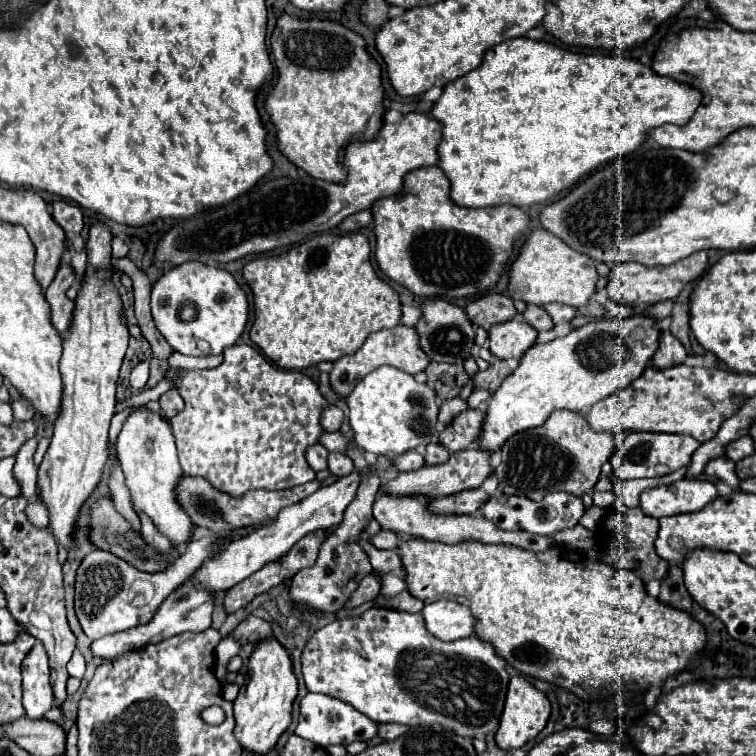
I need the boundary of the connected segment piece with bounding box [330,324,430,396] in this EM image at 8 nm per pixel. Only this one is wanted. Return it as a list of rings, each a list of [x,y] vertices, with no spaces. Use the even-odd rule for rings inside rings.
[[[398,324],[398,326],[390,328],[390,330],[380,330],[380,332],[370,334],[368,340],[364,342],[364,346],[356,354],[342,356],[340,360],[336,360],[334,370],[330,372],[330,382],[332,382],[332,388],[340,396],[348,396],[354,390],[354,386],[366,374],[370,374],[372,370],[376,370],[382,364],[396,366],[396,368],[400,368],[400,370],[404,370],[408,374],[418,374],[418,372],[424,372],[428,368],[428,362],[430,362],[428,356],[424,354],[424,350],[420,350],[420,334],[416,334],[416,328]]]

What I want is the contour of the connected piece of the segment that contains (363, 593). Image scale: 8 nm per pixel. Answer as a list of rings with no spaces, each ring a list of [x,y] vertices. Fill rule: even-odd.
[[[368,574],[368,578],[364,578],[362,582],[360,582],[360,588],[352,594],[354,598],[352,598],[352,604],[348,604],[350,608],[354,608],[354,606],[360,606],[360,604],[364,604],[364,602],[370,602],[370,600],[374,600],[376,596],[378,596],[378,592],[380,592],[380,576],[376,576],[376,574]]]

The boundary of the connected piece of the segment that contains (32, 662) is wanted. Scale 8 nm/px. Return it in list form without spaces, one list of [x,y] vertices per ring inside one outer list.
[[[36,642],[32,652],[24,658],[22,676],[24,676],[22,704],[26,708],[26,716],[44,718],[48,710],[56,708],[56,696],[48,678],[48,654],[44,654],[44,646],[40,646],[40,642]]]

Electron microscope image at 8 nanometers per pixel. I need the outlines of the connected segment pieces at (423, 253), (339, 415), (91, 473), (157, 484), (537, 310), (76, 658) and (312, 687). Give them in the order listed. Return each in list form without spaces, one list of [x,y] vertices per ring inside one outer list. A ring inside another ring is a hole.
[[[418,168],[404,178],[404,190],[396,196],[376,200],[374,232],[376,232],[376,260],[382,272],[404,284],[410,292],[422,298],[446,296],[446,298],[476,298],[488,294],[508,266],[514,252],[514,244],[530,230],[530,216],[518,206],[496,206],[496,208],[464,208],[452,204],[450,184],[446,174],[438,168]]]
[[[328,406],[324,412],[322,412],[322,418],[320,418],[320,424],[324,426],[324,430],[328,432],[336,432],[340,430],[340,426],[346,422],[346,414],[336,408],[336,406]]]
[[[88,268],[86,280],[78,292],[76,298],[76,310],[74,320],[70,326],[70,334],[64,336],[64,354],[60,360],[60,372],[64,376],[64,402],[62,402],[62,414],[54,426],[54,436],[50,442],[50,448],[44,454],[42,464],[38,466],[38,486],[42,492],[42,502],[46,504],[48,516],[50,516],[50,530],[56,538],[56,544],[64,546],[66,550],[76,548],[76,524],[78,514],[84,502],[92,496],[96,486],[102,480],[104,466],[108,462],[108,428],[110,420],[114,416],[116,408],[116,380],[118,370],[124,358],[124,352],[128,348],[128,328],[120,318],[122,300],[110,280],[112,272],[94,272]]]
[[[132,412],[132,416],[124,422],[122,432],[118,434],[116,450],[122,472],[126,476],[126,486],[132,494],[132,508],[140,514],[146,514],[174,548],[184,548],[190,542],[196,524],[188,518],[186,510],[176,500],[176,488],[180,484],[180,476],[184,476],[184,470],[180,470],[178,452],[168,420],[158,412]]]
[[[528,306],[526,312],[522,314],[522,318],[532,326],[536,328],[538,332],[548,332],[554,328],[554,322],[548,318],[548,312],[542,308],[542,306]]]
[[[74,650],[72,658],[68,662],[68,674],[70,676],[76,676],[76,678],[82,678],[84,676],[84,670],[86,670],[86,660],[80,654],[80,650]]]
[[[370,608],[366,610],[362,616],[354,616],[354,618],[344,618],[344,620],[334,620],[328,626],[320,628],[306,644],[304,652],[302,652],[302,674],[304,674],[304,682],[308,692],[322,692],[334,698],[340,698],[348,704],[352,704],[356,710],[364,712],[366,716],[370,716],[372,720],[384,724],[384,722],[398,722],[398,724],[408,724],[408,726],[432,726],[432,724],[440,724],[446,730],[452,730],[454,734],[460,736],[468,736],[468,738],[484,738],[486,734],[494,732],[496,726],[500,724],[500,714],[504,710],[504,698],[506,698],[506,690],[508,690],[508,664],[504,662],[504,658],[500,658],[500,654],[496,654],[492,644],[482,642],[476,636],[468,636],[456,642],[444,642],[436,636],[432,636],[426,626],[424,626],[424,618],[422,614],[410,614],[410,612],[400,612],[400,610],[392,610],[392,608]]]

